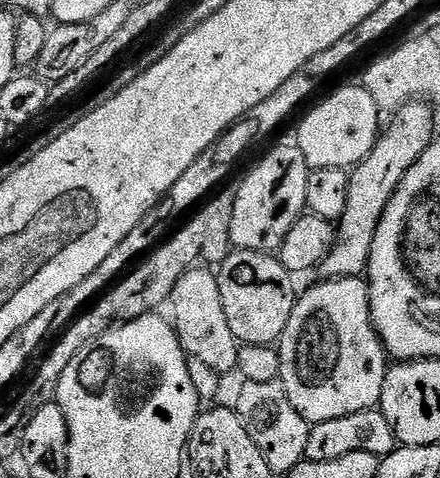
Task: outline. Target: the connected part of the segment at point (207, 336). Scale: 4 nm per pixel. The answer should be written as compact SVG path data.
M195 266L189 268L176 282L168 301L168 308L174 311L172 323L178 335L180 346L187 357L205 362L211 370L219 374L233 373L238 367L238 340L228 330L228 318L220 302L220 286L217 275L209 267Z

